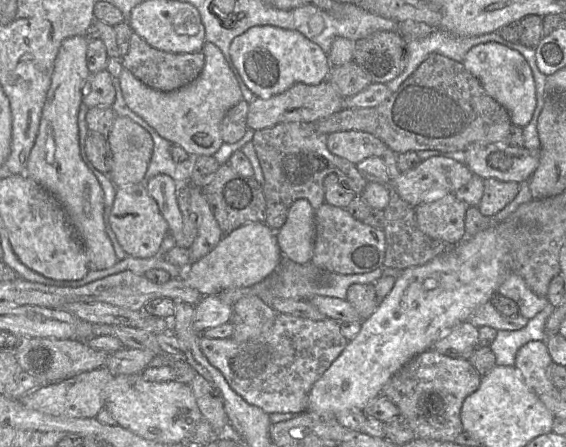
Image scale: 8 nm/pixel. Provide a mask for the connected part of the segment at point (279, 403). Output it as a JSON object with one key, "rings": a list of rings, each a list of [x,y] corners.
{"rings":[[[276,313],[272,328],[246,342],[237,342],[232,337],[224,339],[201,336],[200,348],[208,361],[225,377],[230,387],[249,404],[268,414],[308,411],[309,392],[315,382],[343,352],[349,341],[341,333],[341,323],[330,318],[321,321]]]}

